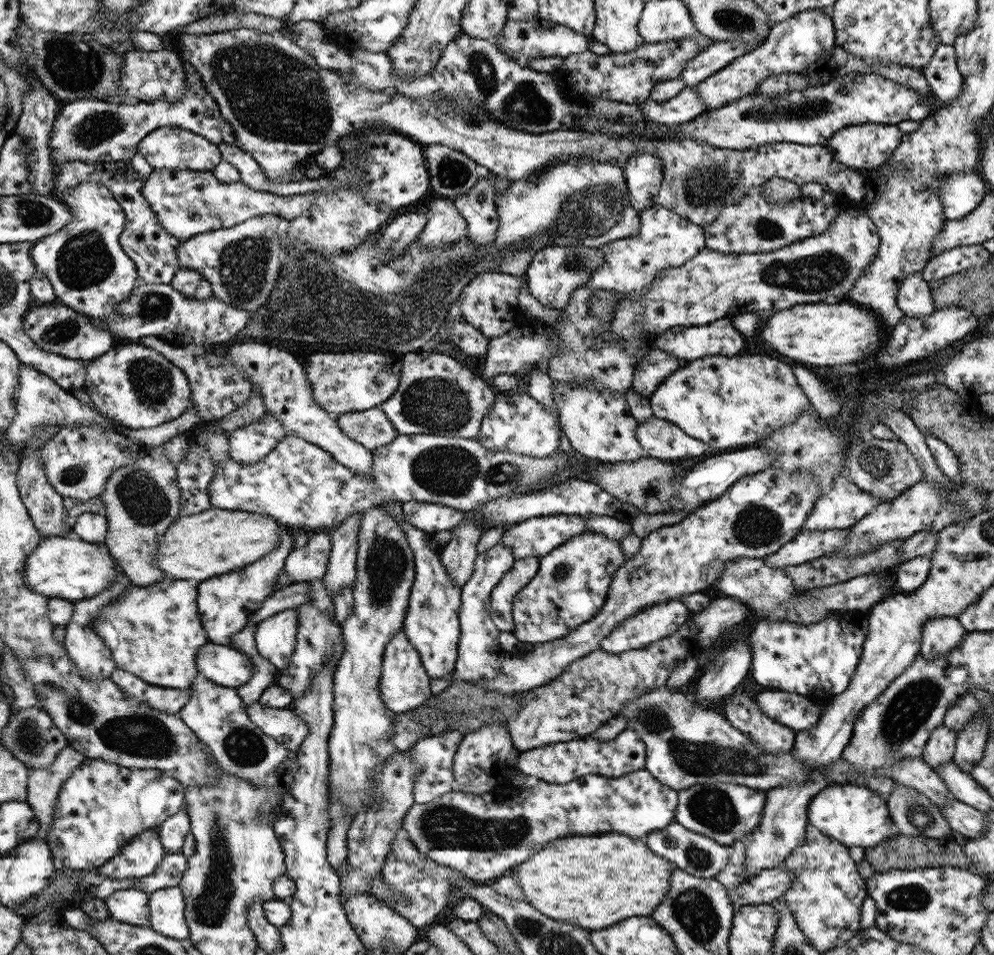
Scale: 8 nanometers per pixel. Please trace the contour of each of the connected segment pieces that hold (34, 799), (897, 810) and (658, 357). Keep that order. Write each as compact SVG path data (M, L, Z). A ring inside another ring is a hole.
M69 746L64 748L53 765L49 766L50 768L46 768L46 770L34 768L30 771L28 795L25 801L30 804L31 809L38 816L41 828L36 838L42 842L48 842L47 836L49 828L53 826L55 804L58 794L60 794L60 788L85 760L88 758Z
M896 783L894 790L889 794L886 801L889 817L891 818L891 821L898 826L900 834L918 836L923 832L926 832L929 838L944 839L952 832L949 822L944 818L940 808L921 792Z
M652 349L639 359L631 389L643 397L650 397L660 383L686 364L660 349Z

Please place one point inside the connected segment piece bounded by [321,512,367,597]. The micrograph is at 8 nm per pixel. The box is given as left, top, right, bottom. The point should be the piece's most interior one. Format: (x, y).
(341, 572)

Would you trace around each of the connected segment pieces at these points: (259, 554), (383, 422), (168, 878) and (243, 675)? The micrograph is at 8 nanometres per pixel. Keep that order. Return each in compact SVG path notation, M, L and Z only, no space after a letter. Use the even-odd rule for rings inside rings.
M211 508L178 518L159 538L157 563L167 578L196 581L228 574L270 554L281 542L283 525L274 517L256 512Z
M378 407L338 414L335 419L345 435L363 444L371 452L379 446L386 446L398 435L385 412Z
M181 853L167 854L163 859L163 863L159 865L154 873L139 879L133 879L135 882L133 888L151 895L161 888L179 886L182 873L186 870L187 864L188 859Z
M208 642L196 657L198 672L220 686L236 688L247 684L255 672L254 660L229 645Z

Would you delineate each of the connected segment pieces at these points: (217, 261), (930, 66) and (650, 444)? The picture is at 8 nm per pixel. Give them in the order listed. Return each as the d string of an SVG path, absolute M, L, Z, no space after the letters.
M265 214L249 218L247 221L241 222L240 225L232 226L232 228L198 234L179 246L180 269L192 269L204 276L204 279L211 283L214 292L212 296L216 299L220 299L236 309L248 311L248 313L256 312L268 301L268 297L277 283L283 262L281 244L284 241L287 225L288 222L284 217Z
M940 43L931 61L922 70L933 96L941 104L955 101L961 91L963 78L958 70L956 59L953 45Z
M655 416L637 425L636 436L646 456L665 462L683 461L694 456L702 456L711 450L708 443Z

